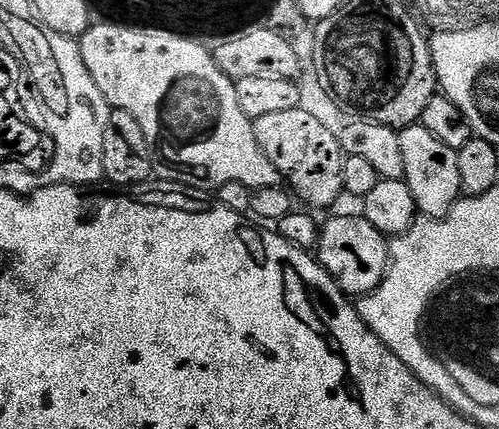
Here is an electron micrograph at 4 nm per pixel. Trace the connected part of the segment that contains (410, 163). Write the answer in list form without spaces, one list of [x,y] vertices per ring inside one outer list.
[[[421,125],[403,127],[398,131],[400,150],[404,152],[404,173],[408,189],[416,201],[419,212],[429,217],[433,211],[443,211],[446,215],[462,195],[460,185],[460,161],[458,152],[453,151],[440,137],[434,137]]]

